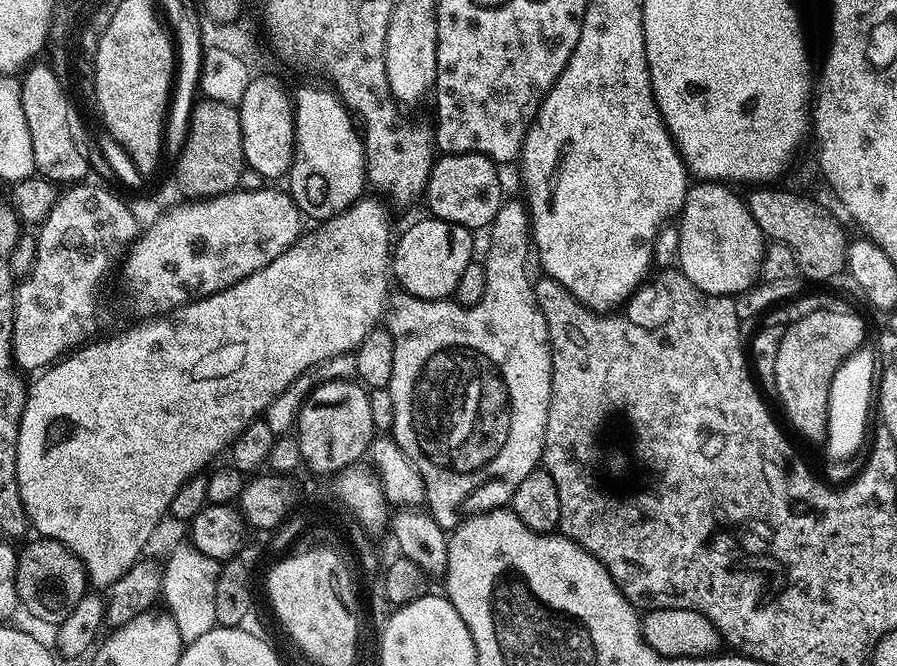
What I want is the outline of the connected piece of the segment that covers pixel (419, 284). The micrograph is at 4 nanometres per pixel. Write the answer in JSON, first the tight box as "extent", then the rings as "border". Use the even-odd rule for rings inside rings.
{"extent":[390,218,473,300],"border":[[[435,218],[420,220],[412,224],[400,236],[400,241],[395,241],[390,252],[390,272],[403,291],[411,296],[417,296],[423,300],[446,300],[455,293],[458,286],[458,278],[462,278],[462,270],[466,270],[468,264],[473,263],[472,236],[473,233],[467,228],[458,226],[454,222],[446,222]]]}

